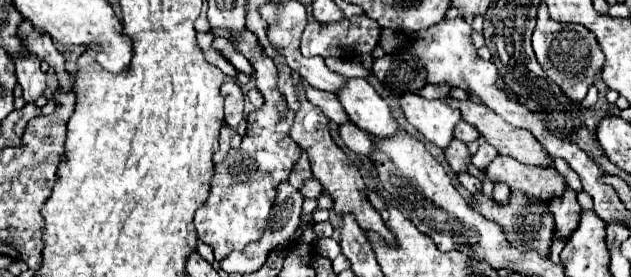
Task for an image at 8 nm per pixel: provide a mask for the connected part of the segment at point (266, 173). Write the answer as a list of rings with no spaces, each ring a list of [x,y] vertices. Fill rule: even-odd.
[[[244,30],[242,40],[236,40],[236,50],[242,52],[256,70],[256,86],[264,96],[264,106],[248,114],[248,130],[242,138],[238,150],[230,150],[222,164],[214,166],[214,176],[210,180],[210,196],[196,210],[194,226],[200,240],[214,248],[216,260],[222,260],[228,252],[240,250],[250,242],[258,242],[264,236],[268,226],[270,208],[276,198],[276,184],[286,180],[292,166],[300,156],[300,146],[288,138],[292,126],[292,110],[286,110],[286,118],[280,120],[276,112],[276,100],[282,100],[282,94],[276,90],[276,66],[262,54],[254,34]]]

